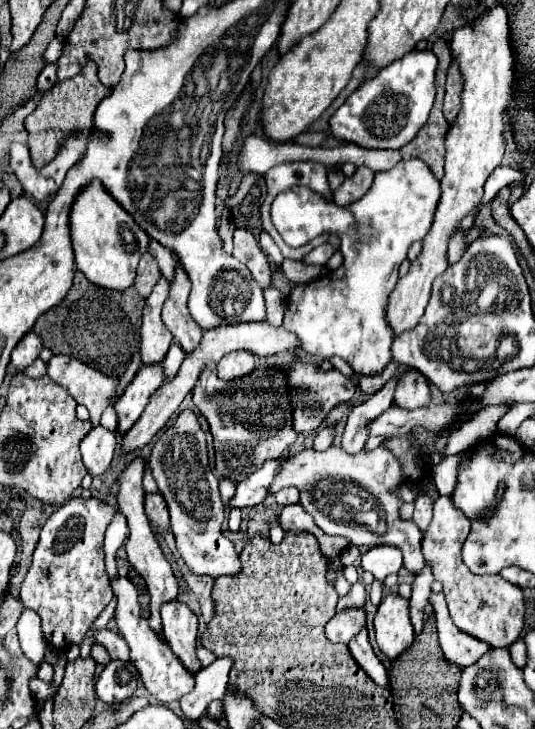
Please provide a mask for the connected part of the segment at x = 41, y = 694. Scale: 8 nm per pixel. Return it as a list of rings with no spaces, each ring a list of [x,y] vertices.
[[[34,675],[32,681],[30,681],[30,689],[32,689],[34,699],[36,699],[36,701],[42,701],[42,699],[46,699],[48,695],[52,695],[54,685],[52,685],[52,683],[44,683],[44,681],[38,679],[38,675]]]

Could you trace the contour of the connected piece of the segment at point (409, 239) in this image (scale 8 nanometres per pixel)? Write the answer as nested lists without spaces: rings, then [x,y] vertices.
[[[420,159],[400,161],[390,171],[382,171],[374,175],[370,191],[364,199],[354,205],[342,209],[336,203],[324,201],[322,195],[309,188],[294,187],[279,194],[272,203],[272,222],[282,239],[290,247],[302,247],[310,239],[332,233],[340,237],[344,263],[338,269],[338,275],[327,274],[310,283],[297,284],[292,287],[286,299],[284,311],[284,327],[298,335],[302,349],[314,357],[330,359],[342,357],[354,369],[356,375],[380,375],[386,365],[392,361],[392,341],[394,335],[386,323],[384,307],[388,303],[388,295],[394,289],[398,277],[396,271],[400,263],[406,259],[406,253],[414,241],[420,241],[432,227],[434,211],[440,201],[440,181],[430,173],[428,165]]]

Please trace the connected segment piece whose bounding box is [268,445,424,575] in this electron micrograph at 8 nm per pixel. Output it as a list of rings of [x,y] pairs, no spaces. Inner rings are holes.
[[[332,445],[328,447],[326,451],[318,453],[314,449],[304,449],[304,451],[298,451],[296,455],[292,455],[292,461],[288,461],[288,465],[284,465],[284,469],[280,469],[280,473],[276,473],[276,477],[272,479],[272,485],[268,487],[268,493],[276,493],[278,489],[282,487],[296,487],[300,491],[300,503],[304,507],[306,513],[310,513],[316,521],[316,525],[328,533],[328,535],[340,535],[340,537],[346,537],[350,539],[352,545],[396,545],[402,549],[404,553],[404,567],[410,575],[416,575],[420,573],[420,569],[424,567],[424,557],[420,553],[420,541],[422,541],[422,531],[418,529],[418,525],[410,519],[410,521],[404,521],[400,517],[400,507],[402,507],[402,499],[396,495],[396,491],[400,489],[402,485],[402,469],[400,469],[400,461],[392,455],[392,451],[388,447],[376,447],[374,451],[360,451],[356,455],[350,455],[346,453],[340,445]],[[354,489],[364,489],[368,491],[370,495],[374,495],[376,503],[378,503],[378,509],[380,509],[380,519],[378,521],[364,521],[362,517],[356,517],[354,515],[354,509],[352,513],[348,513],[350,509],[350,495],[356,495]]]

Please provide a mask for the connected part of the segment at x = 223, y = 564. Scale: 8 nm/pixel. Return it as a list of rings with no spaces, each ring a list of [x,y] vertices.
[[[184,409],[178,413],[174,423],[154,443],[148,467],[152,469],[158,489],[168,503],[172,519],[170,525],[184,563],[196,575],[210,575],[214,579],[222,575],[236,577],[242,571],[240,557],[234,543],[222,533],[224,503],[218,493],[218,479],[208,463],[206,435],[194,411]]]

